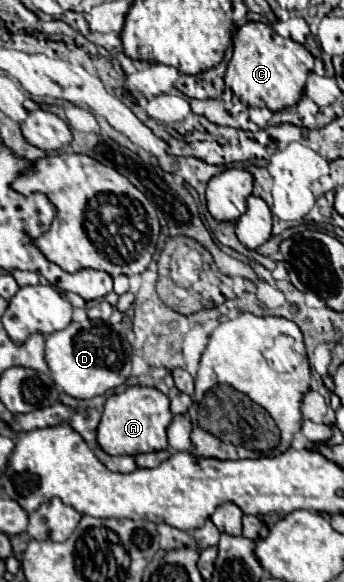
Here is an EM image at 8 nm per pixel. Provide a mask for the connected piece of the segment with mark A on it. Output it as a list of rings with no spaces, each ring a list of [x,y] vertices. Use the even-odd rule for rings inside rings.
[[[131,386],[121,394],[113,394],[105,402],[105,410],[97,428],[97,444],[111,456],[137,456],[141,452],[165,450],[167,448],[167,426],[173,414],[169,410],[169,398],[157,388]]]

